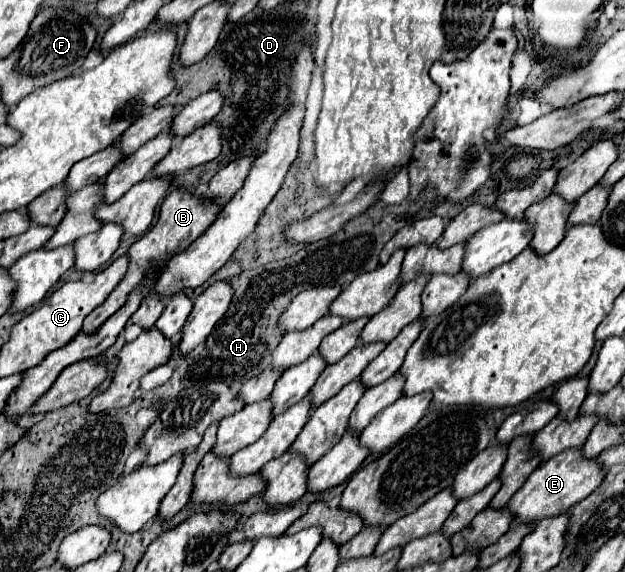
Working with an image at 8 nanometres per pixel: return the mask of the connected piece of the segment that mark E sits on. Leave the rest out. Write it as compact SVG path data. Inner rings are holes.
M580 447L578 449L564 449L562 453L546 459L538 469L534 469L530 473L526 483L508 501L508 509L520 521L540 521L546 517L560 515L562 511L568 511L578 501L586 499L588 493L592 493L602 483L604 473L606 471L598 463L598 459L584 461L584 457L580 457Z

